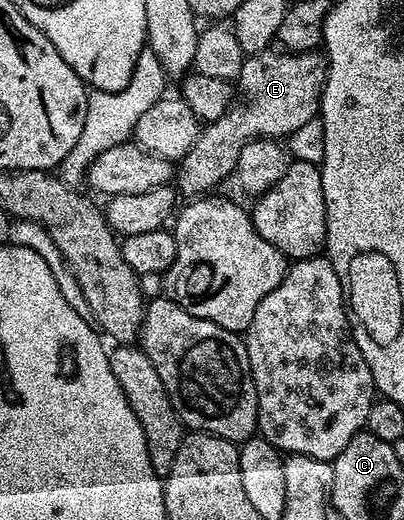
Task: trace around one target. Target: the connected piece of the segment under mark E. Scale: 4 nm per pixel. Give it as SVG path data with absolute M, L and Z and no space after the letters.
M268 49L246 56L237 80L237 87L243 90L243 100L232 105L216 123L206 124L200 130L198 141L178 164L178 194L199 197L218 188L215 186L226 175L230 176L234 172L237 157L241 157L241 149L248 141L279 141L292 135L305 122L316 119L323 96L323 85L326 82L327 64L324 56L315 51L296 53L286 49Z

